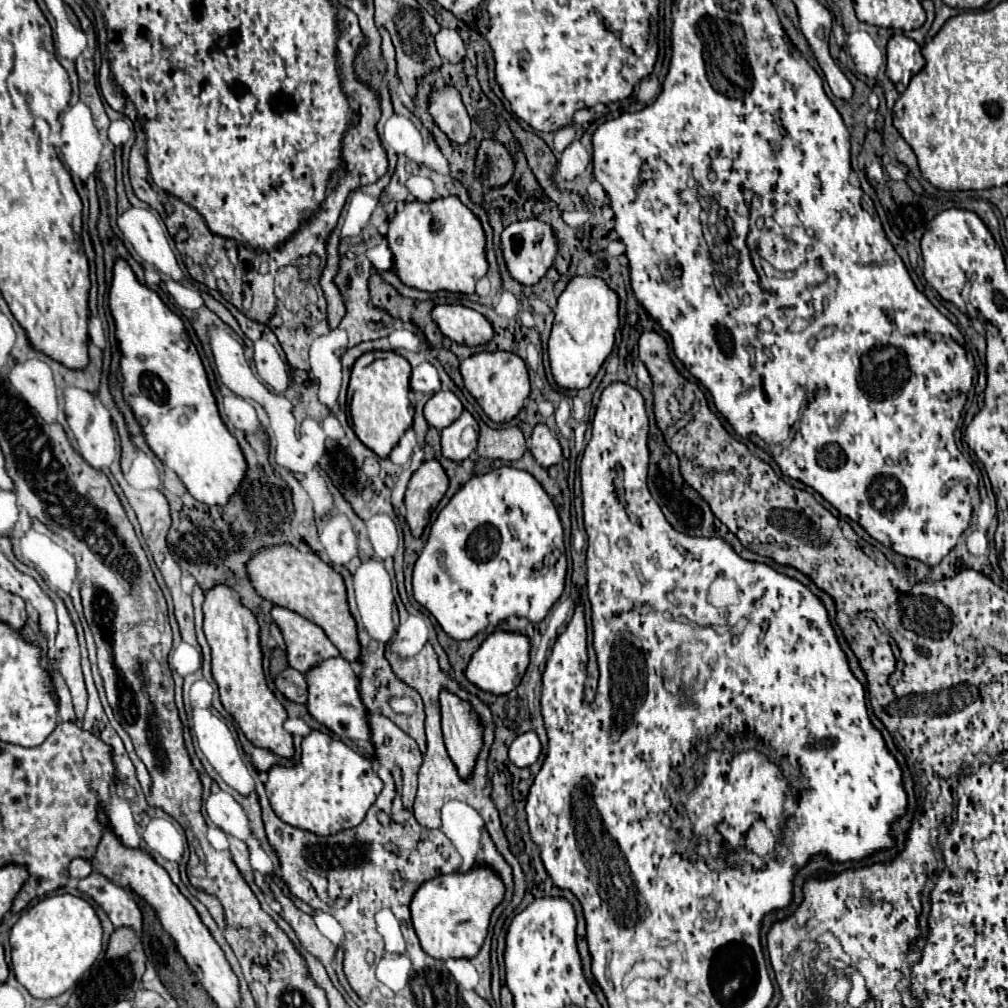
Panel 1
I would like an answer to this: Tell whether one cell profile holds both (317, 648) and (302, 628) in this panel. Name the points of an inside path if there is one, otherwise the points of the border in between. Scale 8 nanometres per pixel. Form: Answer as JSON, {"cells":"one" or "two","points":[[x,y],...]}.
{"cells":"one","points":[[311,638]]}

